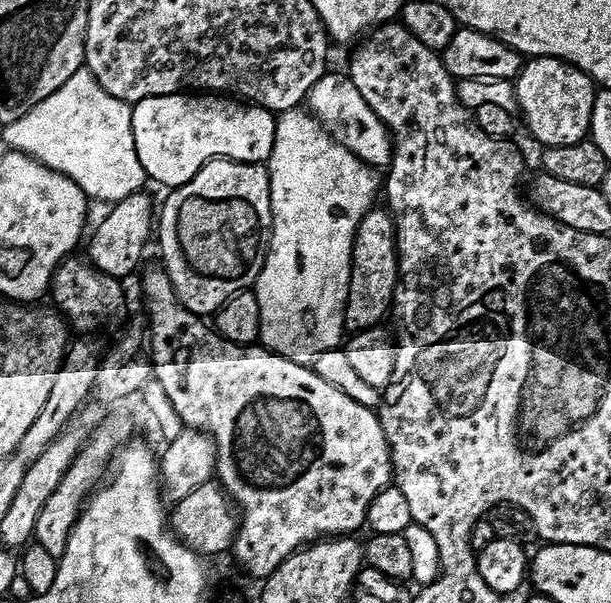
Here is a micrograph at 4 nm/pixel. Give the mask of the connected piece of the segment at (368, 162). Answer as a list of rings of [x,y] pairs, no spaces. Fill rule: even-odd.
[[[327,72],[324,74],[309,90],[307,110],[329,133],[329,137],[333,141],[351,151],[366,166],[388,167],[393,158],[393,140],[389,128],[383,125],[379,116],[375,116],[375,112],[371,112],[367,100],[363,100],[363,96],[359,96],[359,88],[355,88],[348,73]]]

